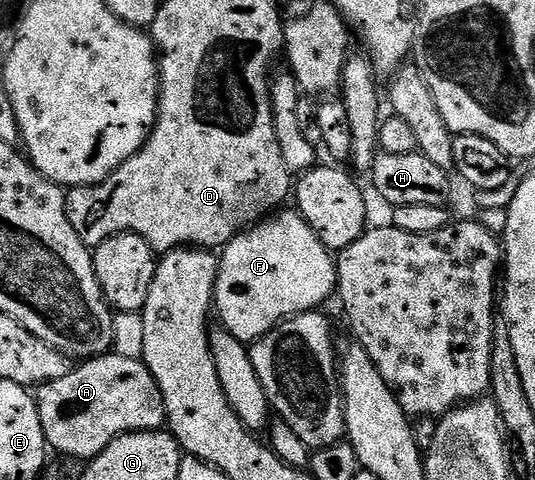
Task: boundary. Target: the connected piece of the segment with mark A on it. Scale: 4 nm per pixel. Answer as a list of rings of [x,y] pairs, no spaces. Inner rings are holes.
[[[113,355],[78,363],[63,378],[48,380],[36,389],[45,442],[52,451],[54,448],[65,456],[88,462],[123,434],[156,432],[166,427],[163,394],[145,361],[136,355]]]

